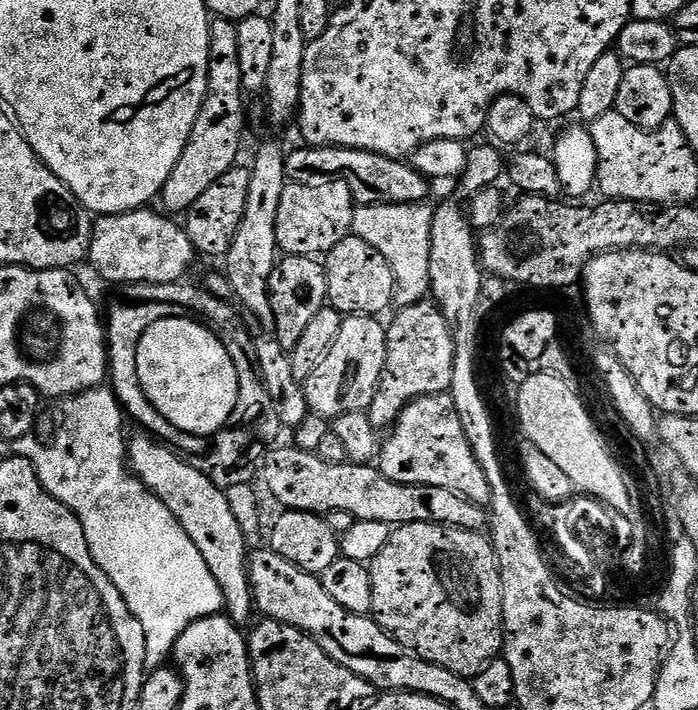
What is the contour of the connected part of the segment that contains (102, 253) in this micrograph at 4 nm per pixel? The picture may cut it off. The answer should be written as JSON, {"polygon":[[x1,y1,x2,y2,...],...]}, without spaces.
{"polygon":[[137,210,134,212,121,212,118,216,102,216,95,217,92,226,92,247,89,248,87,259,92,260,92,264,96,267,96,272,104,280,109,280,112,284,125,286,136,283,174,283,183,281,184,267,198,256,195,248,192,247,187,232,179,223,175,224,167,215,159,216,156,212,148,212,152,210]]}

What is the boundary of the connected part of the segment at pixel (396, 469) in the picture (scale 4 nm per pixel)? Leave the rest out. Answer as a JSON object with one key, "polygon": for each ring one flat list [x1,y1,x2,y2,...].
{"polygon":[[451,395,417,396,408,401,400,417,391,425,392,432,383,441,378,453,380,473,399,484,438,486,456,492,481,506,492,499,482,466,474,458,474,450,466,438,462,418]]}

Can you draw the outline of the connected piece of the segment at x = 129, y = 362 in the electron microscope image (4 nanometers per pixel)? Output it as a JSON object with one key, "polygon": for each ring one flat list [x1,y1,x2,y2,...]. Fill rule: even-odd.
{"polygon":[[164,301,124,302,121,308,112,312,112,317,106,320,106,351,108,353,108,366,110,369,111,391,116,399,123,402,122,407,125,413,153,411,150,398,142,390,142,382,138,378,138,346,142,334,154,322,165,320,171,316,181,315,182,308,177,304,167,304],[128,396,128,401,125,399]]}

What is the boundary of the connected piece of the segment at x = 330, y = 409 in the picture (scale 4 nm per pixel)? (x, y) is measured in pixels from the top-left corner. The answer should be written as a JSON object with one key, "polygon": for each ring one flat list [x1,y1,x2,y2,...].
{"polygon":[[345,316,342,330,338,330,338,338,334,338,334,346,330,346,326,358,314,366,310,378,302,382,305,401,315,415,335,418,371,409,385,379,388,333,385,325,380,322,375,316]]}

